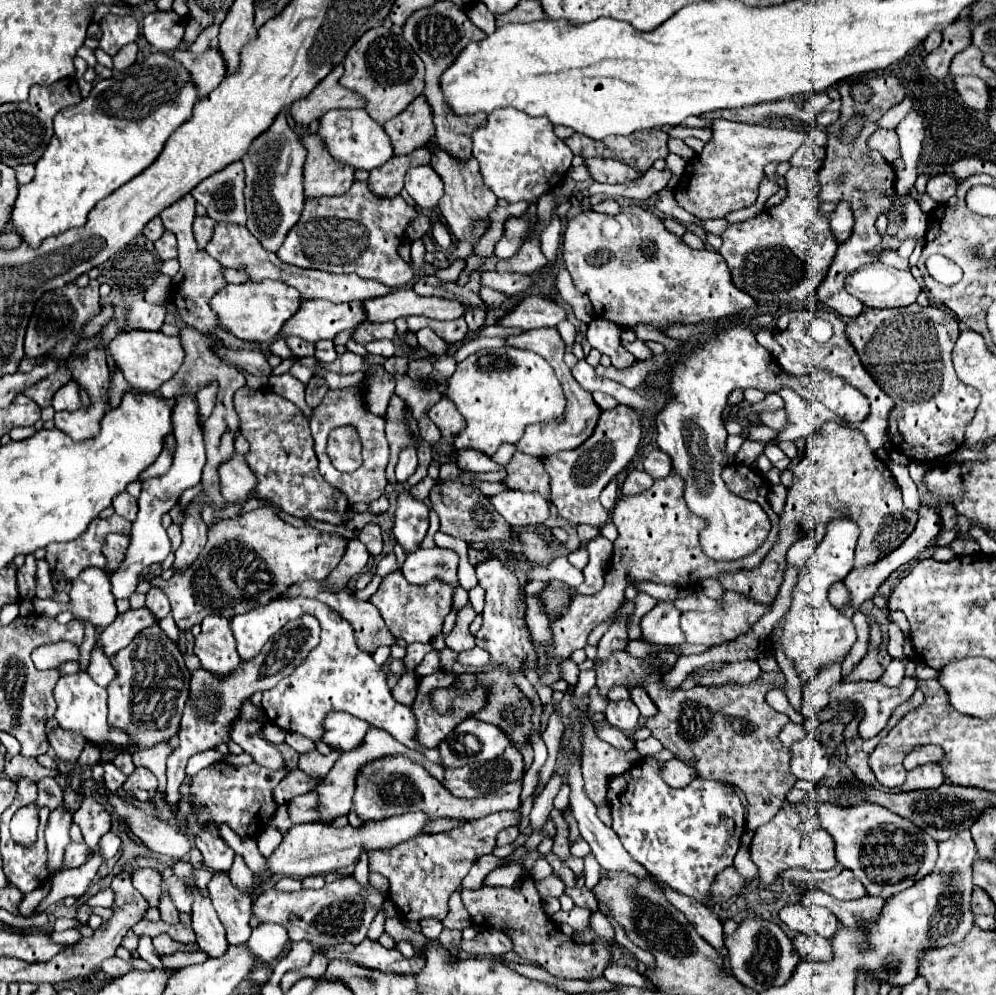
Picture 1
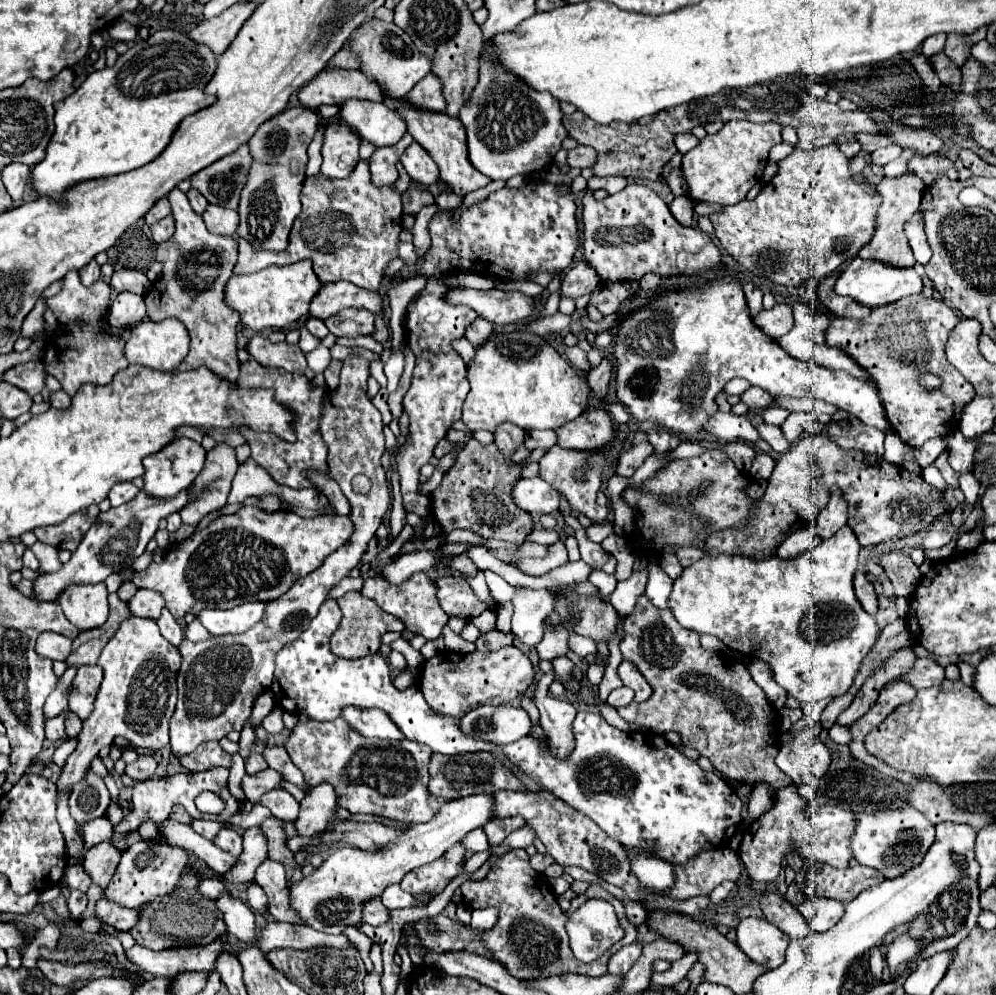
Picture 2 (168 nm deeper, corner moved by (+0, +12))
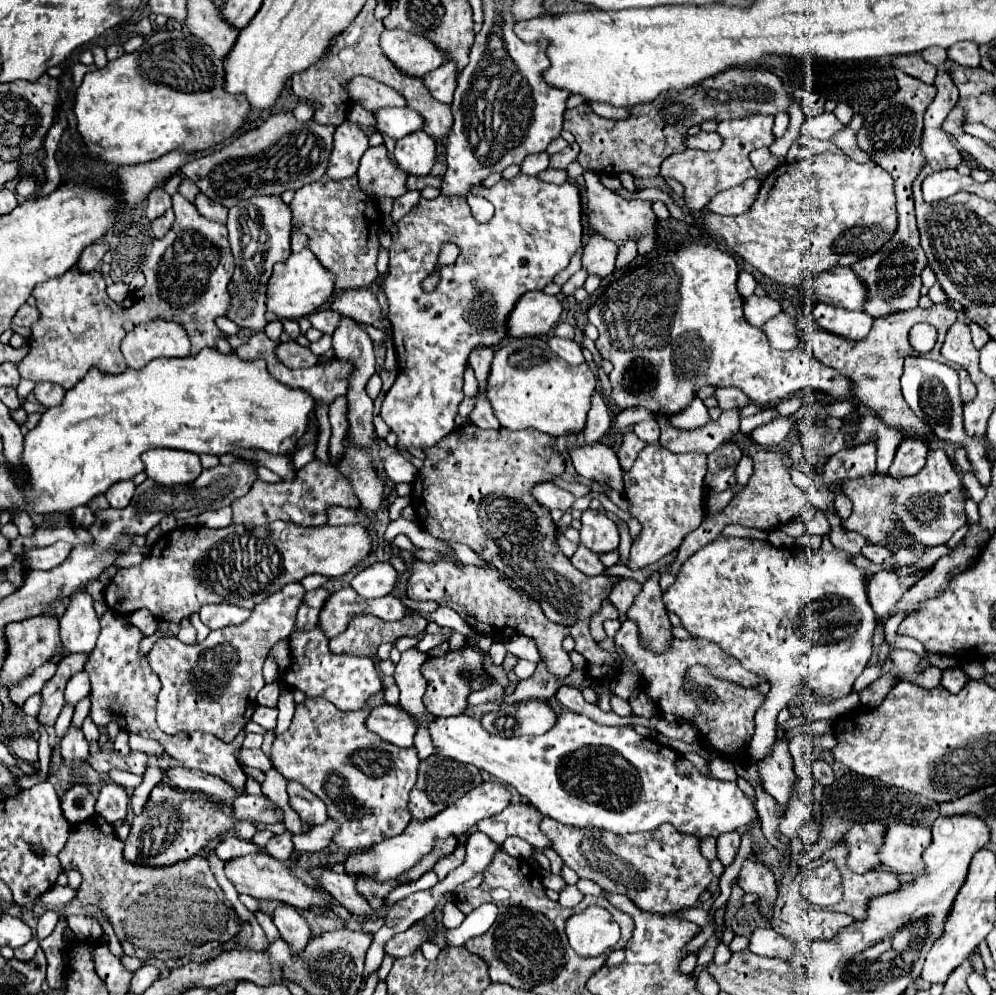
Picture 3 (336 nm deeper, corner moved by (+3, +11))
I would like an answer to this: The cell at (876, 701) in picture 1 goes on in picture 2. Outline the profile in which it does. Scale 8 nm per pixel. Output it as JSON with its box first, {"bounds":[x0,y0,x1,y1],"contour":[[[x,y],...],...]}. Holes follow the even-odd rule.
{"bounds":[900,657,944,689],"contour":[[[918,657],[914,661],[914,667],[908,671],[908,675],[900,677],[906,683],[910,683],[914,689],[924,689],[924,687],[934,687],[938,683],[942,683],[944,679],[944,667],[940,667],[936,661],[926,659],[926,657]]]}

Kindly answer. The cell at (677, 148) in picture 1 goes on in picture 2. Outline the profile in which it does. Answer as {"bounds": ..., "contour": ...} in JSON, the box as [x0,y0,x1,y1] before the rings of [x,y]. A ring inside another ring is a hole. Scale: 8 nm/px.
{"bounds":[674,133,700,155],"contour":[[[678,133],[678,135],[674,137],[674,143],[676,143],[678,151],[684,155],[686,151],[694,149],[694,147],[700,143],[700,139],[698,139],[698,137],[694,137],[692,133]]]}

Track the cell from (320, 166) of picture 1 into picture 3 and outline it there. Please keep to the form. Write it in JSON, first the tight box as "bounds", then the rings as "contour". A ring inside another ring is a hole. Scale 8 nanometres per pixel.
{"bounds":[327,120,369,180],"contour":[[[345,120],[335,130],[335,144],[327,168],[327,176],[333,180],[343,180],[355,176],[363,152],[369,148],[367,134],[353,122]]]}

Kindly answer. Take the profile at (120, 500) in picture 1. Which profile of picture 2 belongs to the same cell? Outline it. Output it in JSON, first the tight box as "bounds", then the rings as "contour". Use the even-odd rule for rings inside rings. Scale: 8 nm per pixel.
{"bounds":[108,481,140,507],"contour":[[[132,481],[116,483],[116,485],[110,489],[108,499],[110,499],[112,507],[118,507],[118,505],[122,505],[122,503],[126,503],[126,501],[134,499],[134,495],[138,495],[138,491],[140,491],[140,489],[138,489]]]}

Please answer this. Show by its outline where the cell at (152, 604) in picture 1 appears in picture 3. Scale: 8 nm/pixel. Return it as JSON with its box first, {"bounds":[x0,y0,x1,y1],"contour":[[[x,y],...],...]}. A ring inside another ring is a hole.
{"bounds":[129,610,157,636],"contour":[[[137,610],[135,614],[129,614],[129,622],[137,626],[143,636],[151,636],[157,630],[157,618],[149,610]]]}

